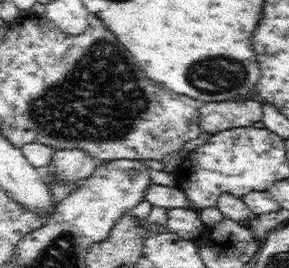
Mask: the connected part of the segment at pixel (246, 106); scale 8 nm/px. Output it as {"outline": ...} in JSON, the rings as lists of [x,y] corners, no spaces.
{"outline":[[[258,98],[200,103],[199,125],[215,134],[235,127],[251,126],[263,119],[262,102]]]}

